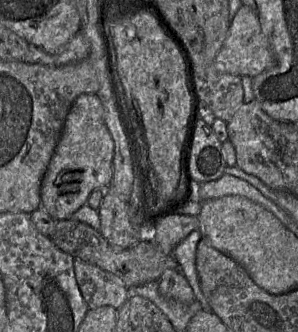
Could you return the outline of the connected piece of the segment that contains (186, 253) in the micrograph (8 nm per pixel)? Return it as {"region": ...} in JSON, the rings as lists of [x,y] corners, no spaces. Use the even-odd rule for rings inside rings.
{"region":[[[199,230],[192,231],[185,237],[172,251],[172,255],[179,265],[179,269],[189,282],[196,301],[206,312],[212,312],[212,309],[205,298],[199,282],[199,277],[196,269],[196,249],[199,241],[202,239],[202,234]]]}

